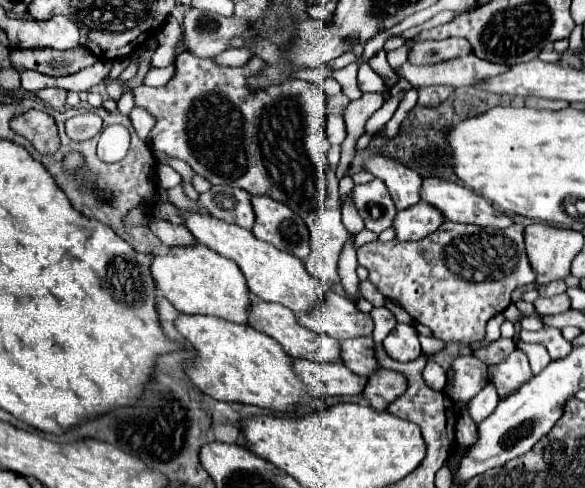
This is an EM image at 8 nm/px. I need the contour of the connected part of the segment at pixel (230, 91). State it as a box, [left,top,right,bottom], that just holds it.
[134,52,350,284]

